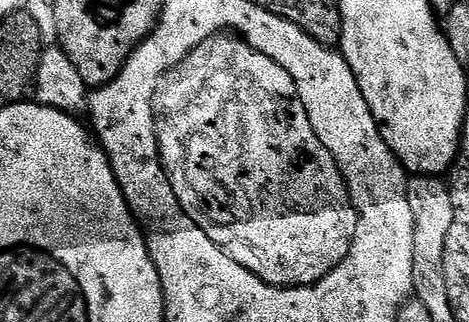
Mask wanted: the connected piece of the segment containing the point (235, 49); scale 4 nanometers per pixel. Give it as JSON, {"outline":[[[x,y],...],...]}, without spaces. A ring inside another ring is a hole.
{"outline":[[[232,33],[213,34],[207,40],[203,40],[203,44],[194,48],[175,69],[165,73],[153,93],[153,121],[158,131],[173,130],[173,134],[158,133],[155,141],[160,146],[164,163],[169,170],[175,172],[173,186],[177,186],[177,194],[181,194],[181,202],[189,206],[189,214],[193,214],[193,218],[197,218],[197,222],[205,226],[206,233],[215,228],[213,224],[217,224],[219,228],[227,226],[227,232],[231,234],[229,254],[233,254],[233,258],[239,256],[241,262],[245,262],[245,266],[253,266],[253,270],[257,270],[257,274],[265,274],[269,282],[313,282],[317,274],[325,274],[325,270],[329,270],[329,266],[333,266],[333,262],[341,258],[341,250],[345,250],[345,238],[349,238],[349,226],[353,226],[353,214],[349,214],[349,208],[345,206],[345,190],[341,190],[341,180],[337,178],[337,170],[333,170],[333,162],[325,158],[325,150],[321,150],[321,146],[317,146],[317,142],[314,141],[314,136],[311,136],[309,114],[304,111],[303,104],[300,103],[291,76],[275,60],[263,56]],[[221,172],[223,174],[227,172],[227,180],[221,180]]]}

